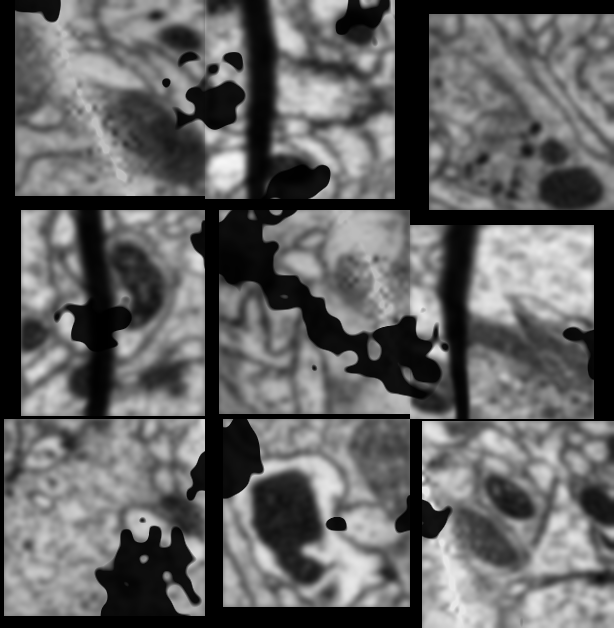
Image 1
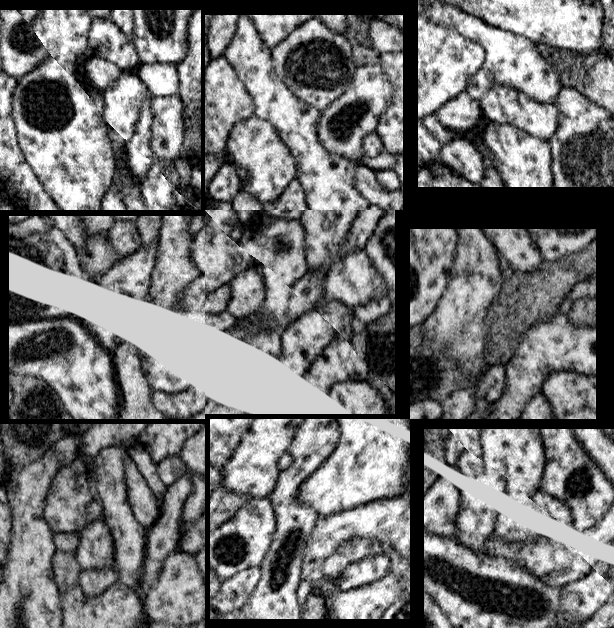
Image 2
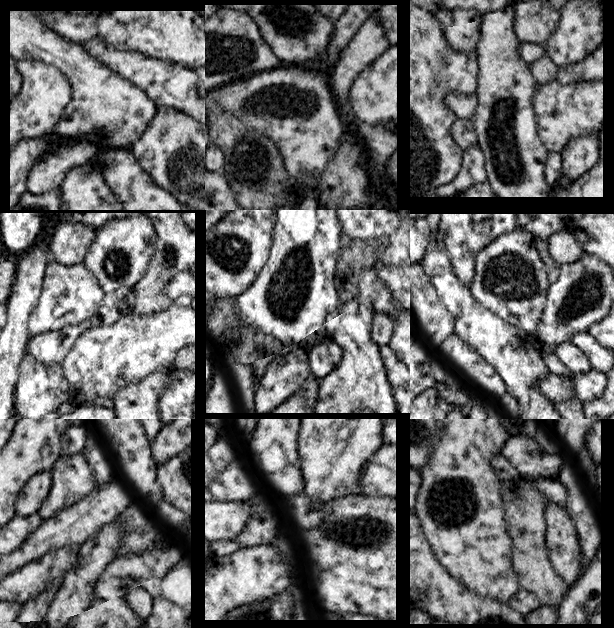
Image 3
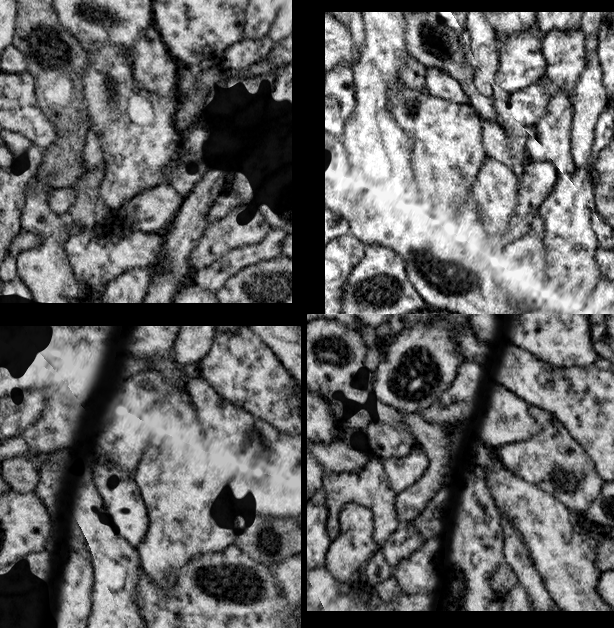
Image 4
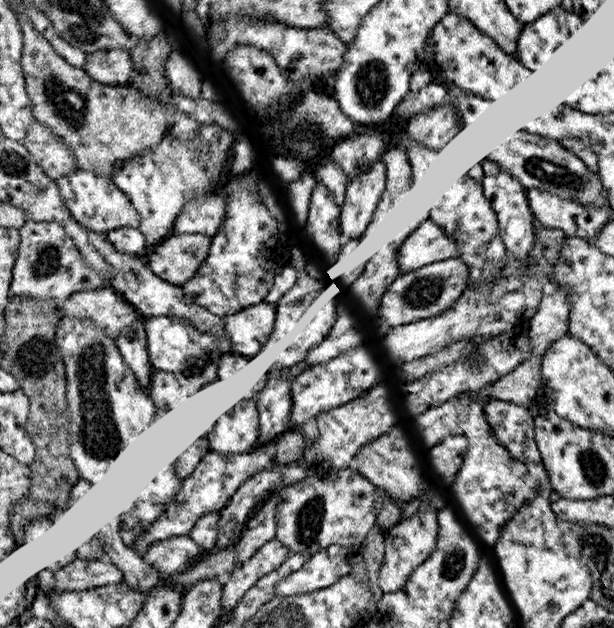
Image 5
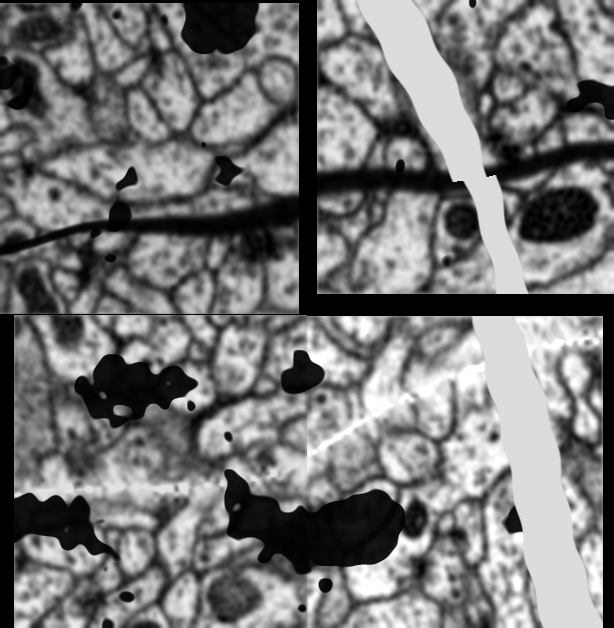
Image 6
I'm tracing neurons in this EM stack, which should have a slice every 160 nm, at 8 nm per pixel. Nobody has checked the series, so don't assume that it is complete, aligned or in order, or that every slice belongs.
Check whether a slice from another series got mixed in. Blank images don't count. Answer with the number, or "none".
1

